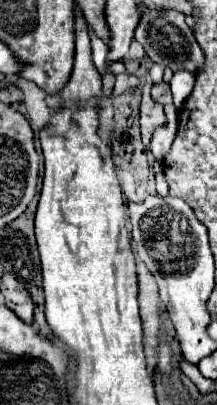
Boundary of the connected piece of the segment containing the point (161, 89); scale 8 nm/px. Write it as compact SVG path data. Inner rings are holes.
M163 82L163 84L157 84L157 86L153 86L153 90L151 90L151 98L155 100L155 102L159 102L159 104L169 104L171 102L171 90L169 90L169 86Z

